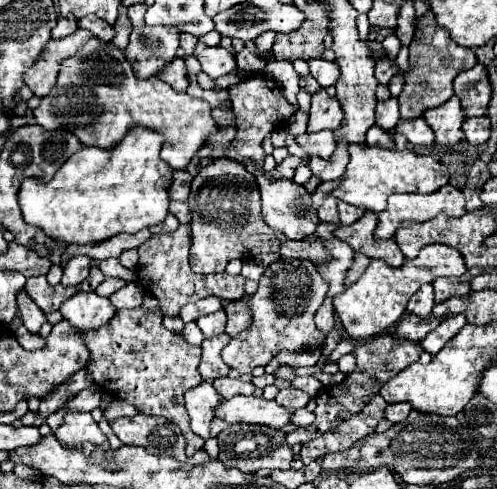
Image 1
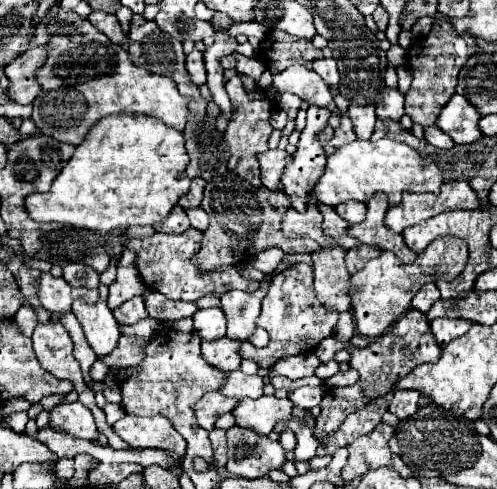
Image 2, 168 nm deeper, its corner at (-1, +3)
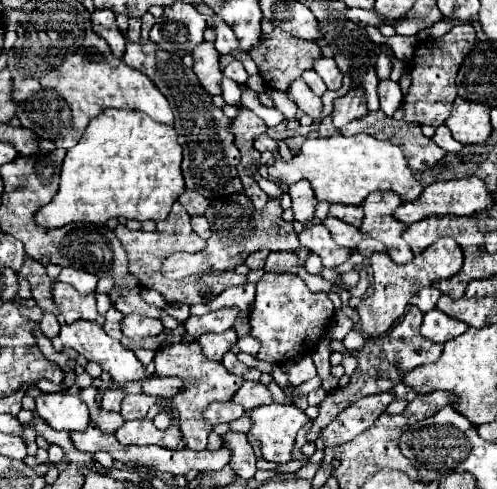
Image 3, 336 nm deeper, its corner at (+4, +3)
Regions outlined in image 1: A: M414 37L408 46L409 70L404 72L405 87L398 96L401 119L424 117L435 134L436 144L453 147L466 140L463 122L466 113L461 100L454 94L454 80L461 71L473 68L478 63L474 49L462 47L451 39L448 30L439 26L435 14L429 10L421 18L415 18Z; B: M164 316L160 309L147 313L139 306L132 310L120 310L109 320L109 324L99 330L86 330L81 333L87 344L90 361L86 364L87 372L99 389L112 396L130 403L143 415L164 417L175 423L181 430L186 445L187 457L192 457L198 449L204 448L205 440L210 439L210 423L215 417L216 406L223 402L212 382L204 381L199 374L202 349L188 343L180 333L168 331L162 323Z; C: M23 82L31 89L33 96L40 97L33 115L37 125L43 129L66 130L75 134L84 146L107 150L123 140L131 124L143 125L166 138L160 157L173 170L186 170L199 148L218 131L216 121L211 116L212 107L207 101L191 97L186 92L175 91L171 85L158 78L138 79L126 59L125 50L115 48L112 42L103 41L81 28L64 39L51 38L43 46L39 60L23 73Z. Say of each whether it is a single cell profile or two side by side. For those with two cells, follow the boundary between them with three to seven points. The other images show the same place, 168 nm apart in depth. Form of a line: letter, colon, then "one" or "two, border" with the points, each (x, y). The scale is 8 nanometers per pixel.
A: two, border (453, 93), (441, 104), (429, 108), (423, 114), (424, 116)
B: two, border (203, 382), (190, 388), (184, 394), (183, 401), (189, 418), (189, 427), (206, 439)
C: two, border (94, 36), (89, 38), (76, 52), (60, 63), (54, 84), (40, 98)

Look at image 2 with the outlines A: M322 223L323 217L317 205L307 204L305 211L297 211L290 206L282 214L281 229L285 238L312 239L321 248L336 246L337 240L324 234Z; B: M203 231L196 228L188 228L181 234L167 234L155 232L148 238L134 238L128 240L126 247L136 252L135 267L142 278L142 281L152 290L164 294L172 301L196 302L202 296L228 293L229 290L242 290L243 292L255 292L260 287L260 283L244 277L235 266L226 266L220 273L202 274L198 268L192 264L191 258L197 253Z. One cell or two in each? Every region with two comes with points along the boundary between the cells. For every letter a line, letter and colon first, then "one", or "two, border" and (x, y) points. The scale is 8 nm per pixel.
A: one
B: one

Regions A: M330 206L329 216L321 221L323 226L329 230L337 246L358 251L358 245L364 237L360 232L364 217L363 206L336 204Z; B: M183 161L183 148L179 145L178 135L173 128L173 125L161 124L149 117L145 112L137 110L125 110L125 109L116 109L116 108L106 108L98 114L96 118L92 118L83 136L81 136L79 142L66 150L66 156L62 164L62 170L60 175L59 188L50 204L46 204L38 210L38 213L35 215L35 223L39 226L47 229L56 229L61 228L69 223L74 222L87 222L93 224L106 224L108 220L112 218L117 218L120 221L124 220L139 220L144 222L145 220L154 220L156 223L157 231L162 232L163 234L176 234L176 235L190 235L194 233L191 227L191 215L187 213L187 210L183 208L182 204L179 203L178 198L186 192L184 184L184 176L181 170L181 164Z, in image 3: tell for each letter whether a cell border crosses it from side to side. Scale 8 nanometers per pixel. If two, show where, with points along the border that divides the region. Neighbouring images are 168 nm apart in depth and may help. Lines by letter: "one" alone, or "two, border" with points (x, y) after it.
A: two, border (329, 216), (331, 215), (338, 220), (359, 228)
B: two, border (177, 201), (172, 205), (165, 217), (156, 221)

